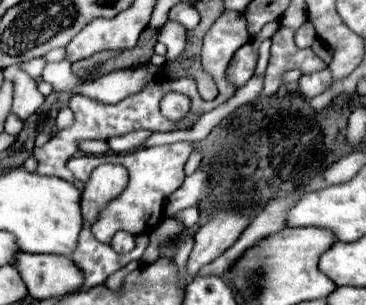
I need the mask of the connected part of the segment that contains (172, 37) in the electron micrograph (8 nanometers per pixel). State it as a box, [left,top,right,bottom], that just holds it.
[156,20,186,60]

